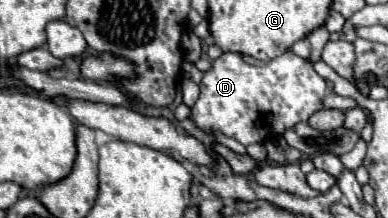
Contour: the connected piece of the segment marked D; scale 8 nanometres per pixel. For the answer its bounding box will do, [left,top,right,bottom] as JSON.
[192,50,326,146]

